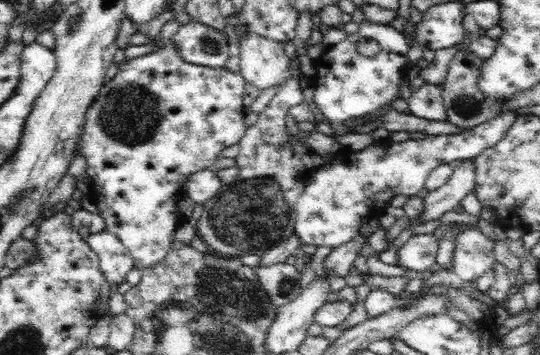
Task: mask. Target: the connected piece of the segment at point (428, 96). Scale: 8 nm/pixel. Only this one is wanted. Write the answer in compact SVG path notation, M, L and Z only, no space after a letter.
M424 83L406 99L410 113L429 120L445 120L446 110L441 95L442 87Z

